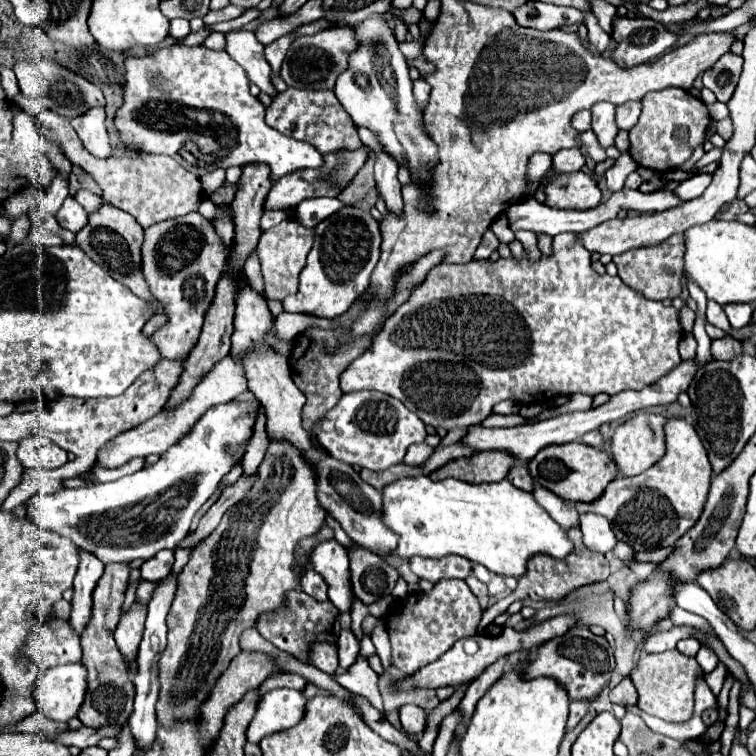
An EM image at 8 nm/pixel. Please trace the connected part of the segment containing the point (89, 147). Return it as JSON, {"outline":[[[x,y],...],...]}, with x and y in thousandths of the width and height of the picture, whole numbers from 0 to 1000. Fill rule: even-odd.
{"outline":[[[138,142],[119,144],[114,152],[95,157],[95,168],[101,171],[111,197],[130,210],[143,210],[148,205],[148,192],[143,184],[138,157],[140,157]]]}

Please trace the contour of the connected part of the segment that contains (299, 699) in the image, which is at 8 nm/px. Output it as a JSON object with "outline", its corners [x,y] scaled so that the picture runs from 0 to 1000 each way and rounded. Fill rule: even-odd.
{"outline":[[[389,911],[354,914],[339,938],[339,946],[325,967],[325,978],[331,983],[344,983],[349,972],[368,970],[394,959],[397,951],[402,948],[405,927],[407,925],[399,919],[399,914]]]}

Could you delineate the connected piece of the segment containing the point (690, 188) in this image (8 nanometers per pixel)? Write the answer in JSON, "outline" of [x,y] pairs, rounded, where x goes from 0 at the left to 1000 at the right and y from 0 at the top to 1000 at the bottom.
{"outline":[[[918,229],[915,234],[910,234],[907,239],[902,239],[894,250],[894,258],[905,266],[913,266],[913,263],[921,263],[926,261],[934,247],[942,242],[942,231],[939,229]]]}

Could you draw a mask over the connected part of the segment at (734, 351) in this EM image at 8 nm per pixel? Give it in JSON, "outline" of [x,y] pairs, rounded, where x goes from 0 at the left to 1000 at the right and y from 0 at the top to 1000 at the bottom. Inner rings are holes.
{"outline":[[[958,443],[942,451],[942,470],[947,475],[968,475],[971,470],[981,470],[981,456],[966,443]]]}

